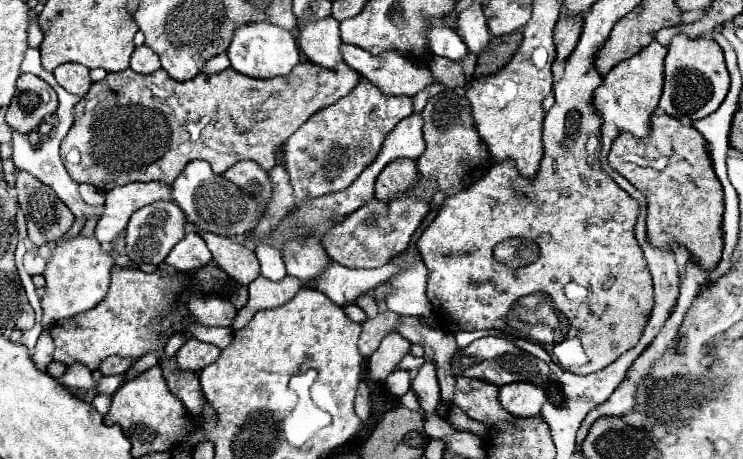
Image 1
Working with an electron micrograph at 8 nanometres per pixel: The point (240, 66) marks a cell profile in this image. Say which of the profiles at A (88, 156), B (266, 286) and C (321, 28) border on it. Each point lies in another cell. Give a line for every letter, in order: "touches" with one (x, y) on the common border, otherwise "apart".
A: touches (263, 78)
B: apart
C: touches (298, 46)

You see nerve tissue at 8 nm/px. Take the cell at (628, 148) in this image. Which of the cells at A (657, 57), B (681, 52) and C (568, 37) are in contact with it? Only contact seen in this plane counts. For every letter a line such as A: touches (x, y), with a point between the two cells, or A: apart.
A: touches (648, 129)
B: touches (674, 117)
C: apart

